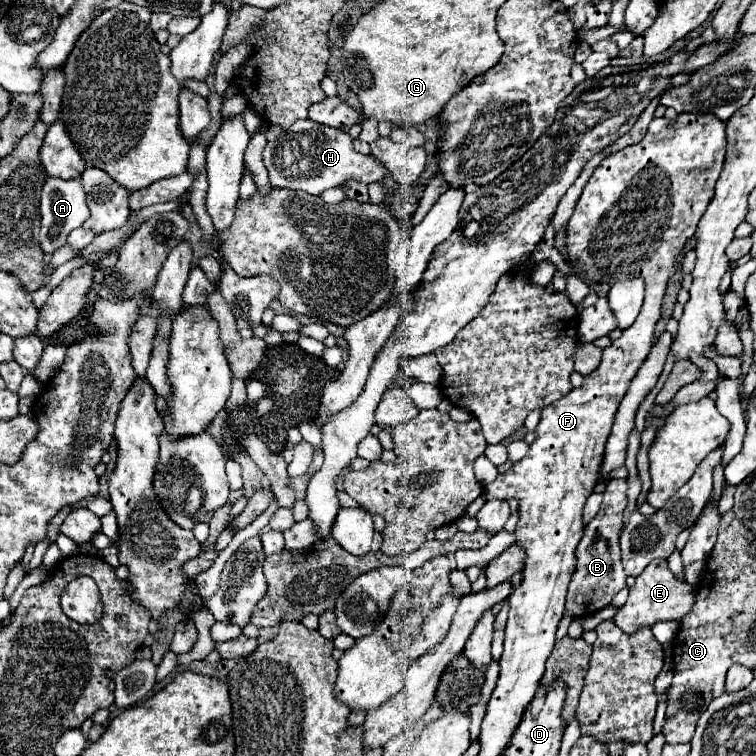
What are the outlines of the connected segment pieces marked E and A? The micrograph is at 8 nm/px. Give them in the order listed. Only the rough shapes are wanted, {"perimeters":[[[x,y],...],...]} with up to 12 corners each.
{"perimeters":[[[653,560],[613,618],[625,634],[681,620],[695,588]],[[47,178],[39,242],[53,254],[89,216],[79,180]]]}

